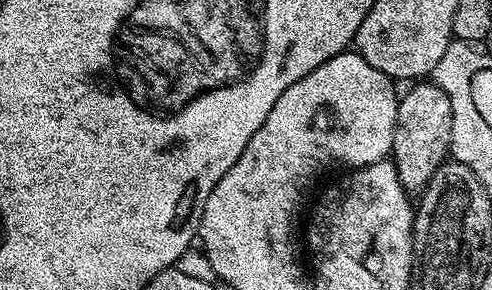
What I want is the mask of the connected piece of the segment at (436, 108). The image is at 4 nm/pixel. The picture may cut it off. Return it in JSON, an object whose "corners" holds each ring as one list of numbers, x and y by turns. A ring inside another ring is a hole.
{"corners":[[417,81,397,104,397,128,393,134,392,162,397,164,399,181,410,193,421,193,435,169,446,162,453,141,453,110,447,93,433,81]]}

